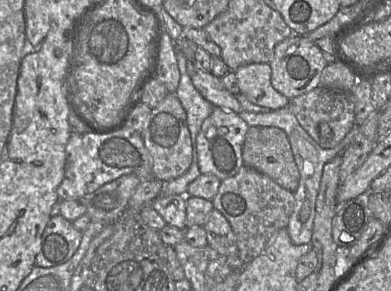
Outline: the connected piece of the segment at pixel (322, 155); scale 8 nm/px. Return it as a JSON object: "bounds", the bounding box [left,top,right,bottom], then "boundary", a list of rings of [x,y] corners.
{"bounds":[239,106,358,245],"boundary":[[[288,106],[278,110],[272,110],[268,113],[253,113],[242,111],[239,116],[249,126],[261,127],[278,127],[286,132],[290,139],[291,150],[297,167],[300,172],[300,180],[297,190],[294,192],[295,206],[290,216],[287,231],[291,241],[295,245],[303,245],[311,243],[313,223],[316,213],[316,199],[319,193],[323,168],[326,163],[331,161],[337,155],[342,154],[345,149],[352,143],[358,132],[358,127],[355,122],[353,128],[343,138],[343,140],[332,149],[321,148],[310,135],[299,124],[295,115],[291,112]]]}

